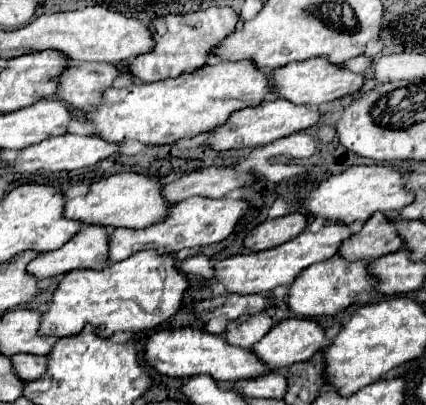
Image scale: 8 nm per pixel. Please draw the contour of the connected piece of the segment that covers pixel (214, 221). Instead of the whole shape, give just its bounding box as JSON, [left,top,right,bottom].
[108,196,248,264]

